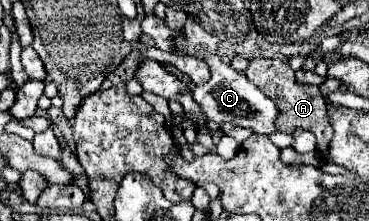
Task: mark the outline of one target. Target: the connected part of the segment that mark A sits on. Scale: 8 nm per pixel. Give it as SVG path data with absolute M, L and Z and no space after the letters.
M250 59L248 67L246 67L246 77L258 87L262 89L262 93L266 93L276 105L278 105L278 131L292 135L296 129L306 129L312 131L316 135L316 151L326 157L326 149L328 143L334 135L332 125L328 123L328 115L326 115L326 101L320 95L320 89L316 85L302 85L296 81L294 71L290 69L288 63L280 61L280 59Z

